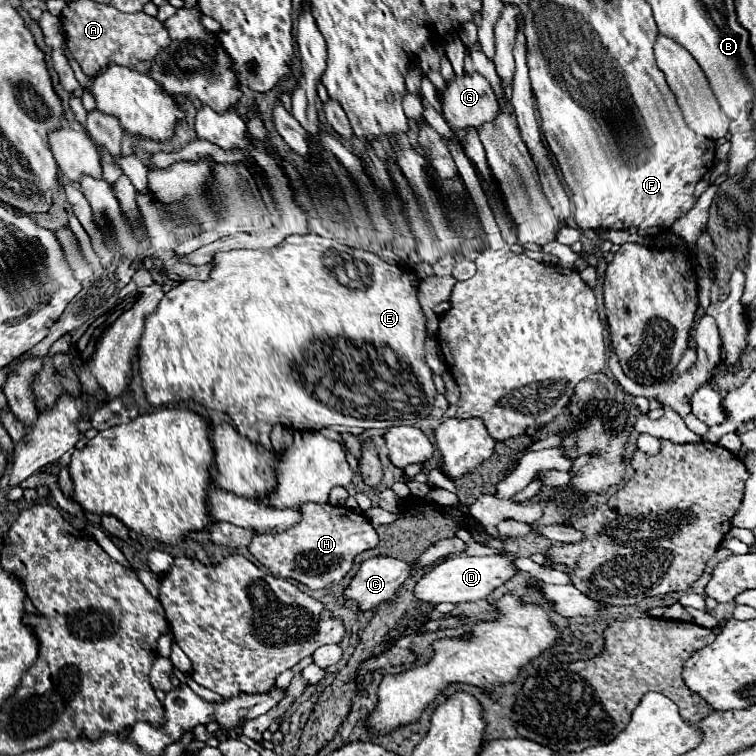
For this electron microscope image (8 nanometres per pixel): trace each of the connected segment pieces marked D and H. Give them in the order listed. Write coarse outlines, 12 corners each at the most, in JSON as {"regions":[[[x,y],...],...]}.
{"regions":[[[453,555],[415,595],[433,605],[479,601],[515,577],[519,559]],[[305,503],[249,551],[309,589],[339,583],[379,545],[363,513]]]}

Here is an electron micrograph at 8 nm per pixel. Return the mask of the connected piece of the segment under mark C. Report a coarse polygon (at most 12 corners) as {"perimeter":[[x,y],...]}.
{"perimeter":[[365,559],[343,599],[375,611],[397,599],[409,565]]}

